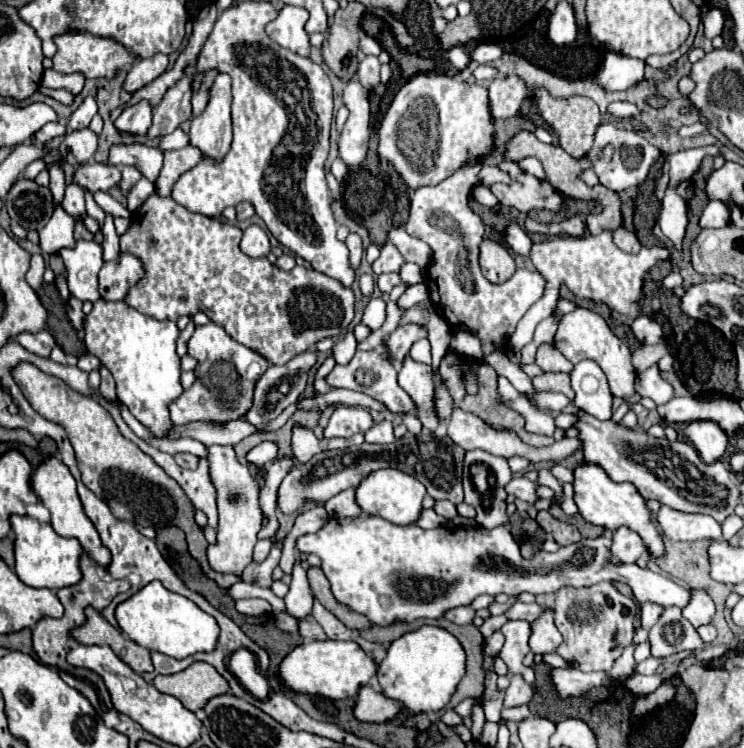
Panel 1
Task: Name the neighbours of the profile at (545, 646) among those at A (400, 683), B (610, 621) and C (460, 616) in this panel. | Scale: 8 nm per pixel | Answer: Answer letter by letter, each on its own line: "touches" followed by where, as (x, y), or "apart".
A: apart
B: touches (556, 627)
C: apart

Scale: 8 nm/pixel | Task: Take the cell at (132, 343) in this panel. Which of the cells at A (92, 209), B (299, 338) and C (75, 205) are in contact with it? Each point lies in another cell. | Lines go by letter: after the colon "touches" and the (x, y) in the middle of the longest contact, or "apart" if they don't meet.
A: apart
B: touches (147, 314)
C: apart

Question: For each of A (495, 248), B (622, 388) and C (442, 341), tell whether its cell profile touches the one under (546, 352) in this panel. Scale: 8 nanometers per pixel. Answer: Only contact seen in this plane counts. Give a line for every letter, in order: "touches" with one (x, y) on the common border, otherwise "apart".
A: apart
B: touches (562, 354)
C: apart

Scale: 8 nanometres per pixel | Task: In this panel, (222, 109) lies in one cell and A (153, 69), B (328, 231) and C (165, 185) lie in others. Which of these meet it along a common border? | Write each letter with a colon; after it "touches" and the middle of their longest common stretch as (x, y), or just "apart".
A: apart
B: touches (230, 119)
C: touches (197, 149)

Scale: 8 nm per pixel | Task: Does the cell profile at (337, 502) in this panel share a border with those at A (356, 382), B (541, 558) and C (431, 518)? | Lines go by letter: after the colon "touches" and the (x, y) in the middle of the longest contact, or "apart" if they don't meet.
A: apart
B: touches (345, 516)
C: apart

